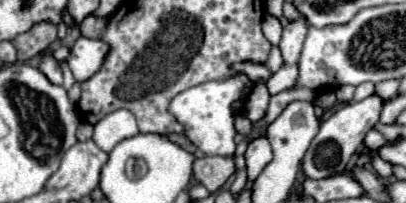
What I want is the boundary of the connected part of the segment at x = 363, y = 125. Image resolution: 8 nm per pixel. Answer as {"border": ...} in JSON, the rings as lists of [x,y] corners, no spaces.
{"border":[[[372,95],[372,97],[368,97],[368,99],[360,101],[360,103],[344,105],[330,119],[322,121],[318,135],[312,139],[310,149],[306,151],[306,155],[302,159],[304,177],[308,177],[308,179],[328,179],[332,175],[344,173],[346,165],[350,163],[350,159],[356,153],[358,145],[364,141],[366,133],[378,123],[382,105],[384,105],[384,101],[380,97],[376,97],[376,95]]]}

